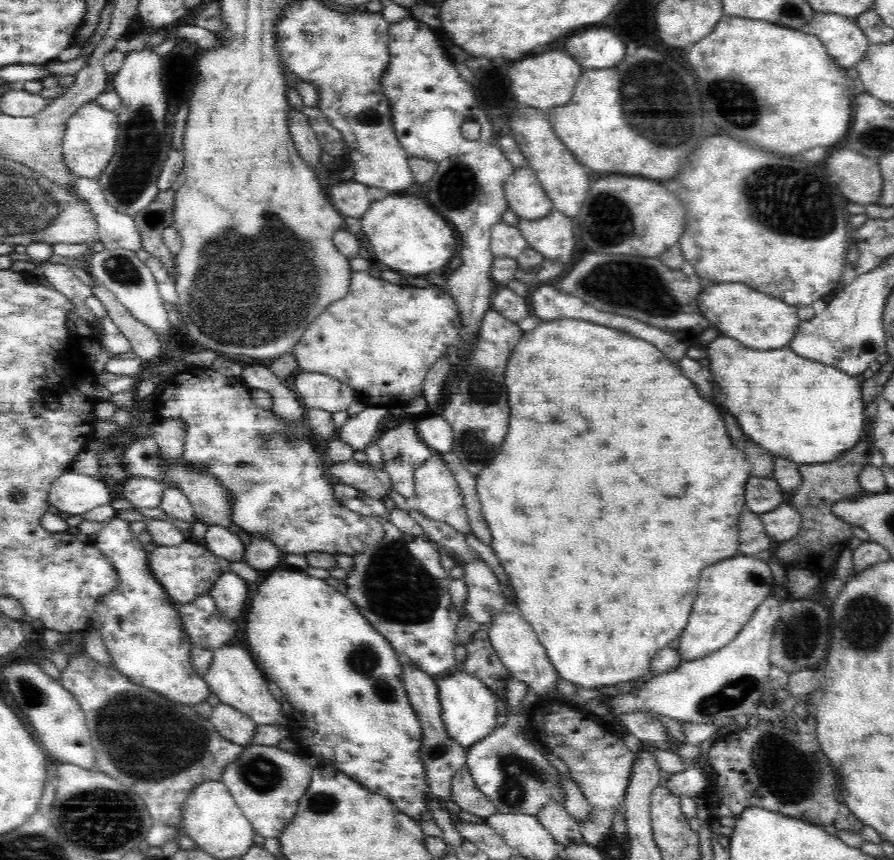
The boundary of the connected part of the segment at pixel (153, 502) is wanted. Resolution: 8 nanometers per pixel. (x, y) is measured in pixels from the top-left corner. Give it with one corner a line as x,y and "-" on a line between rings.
130,477
120,486
120,491
136,507
156,508
160,506
165,486
152,479

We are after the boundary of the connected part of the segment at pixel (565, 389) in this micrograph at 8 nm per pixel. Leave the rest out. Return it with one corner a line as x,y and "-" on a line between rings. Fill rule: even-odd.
558,318
539,324
528,336
524,334
518,352
514,350
512,362
508,362
506,388
510,400
510,430
502,452
476,476
476,490
482,514
492,533
491,547
514,588
516,606
522,618
533,626
560,679
572,682
579,689
596,690
620,682
634,682
651,674
650,662
656,652
680,638
698,594
702,568
738,554
738,522
744,510
744,488
752,465
732,446
718,408
704,400
678,366
668,362
666,356
648,342
606,326
574,319

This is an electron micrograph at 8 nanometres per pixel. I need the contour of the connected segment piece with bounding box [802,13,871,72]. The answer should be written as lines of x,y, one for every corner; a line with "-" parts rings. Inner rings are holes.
816,14
812,22
806,24
802,30
806,34
818,36
824,42
832,61
848,72
864,59
871,45
854,18
841,14

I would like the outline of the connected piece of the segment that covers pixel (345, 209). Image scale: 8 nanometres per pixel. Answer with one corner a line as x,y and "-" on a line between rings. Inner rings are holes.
353,180
327,189
331,204
344,218
360,219
376,200
384,200
388,196
388,192
382,188
370,188

